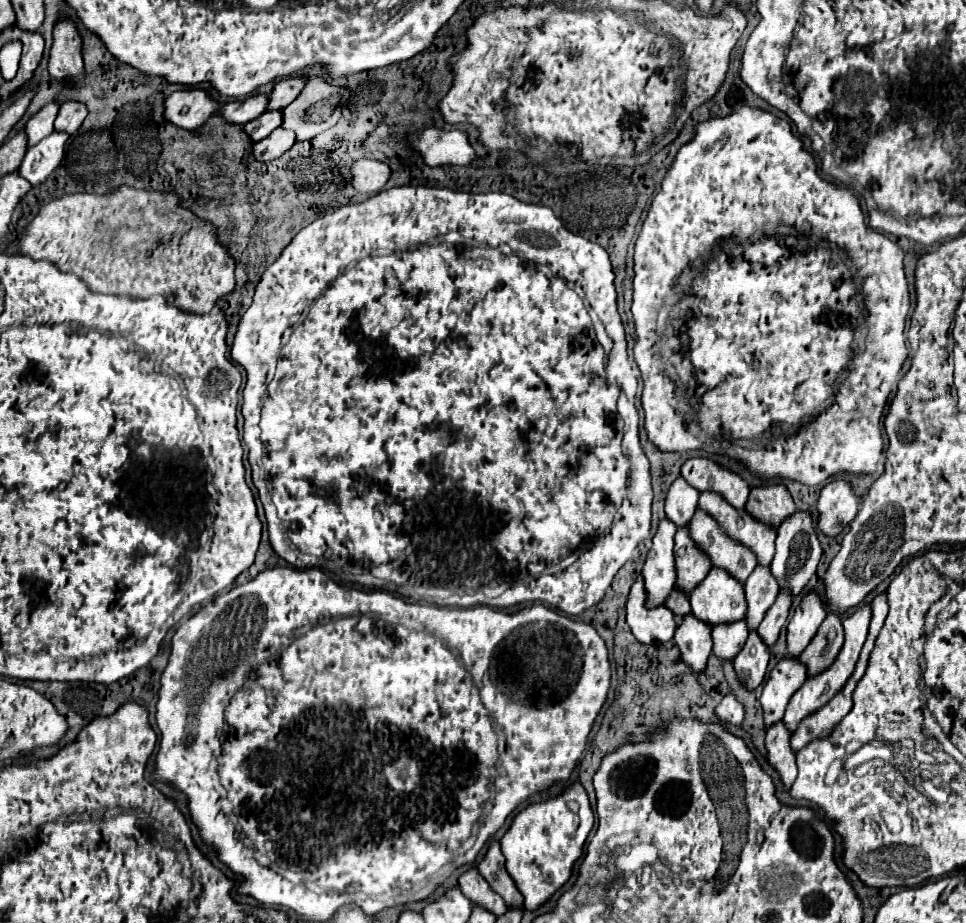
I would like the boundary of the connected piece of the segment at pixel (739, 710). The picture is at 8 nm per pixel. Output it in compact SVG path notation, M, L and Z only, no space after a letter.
M726 694L724 700L716 708L716 716L718 716L718 720L722 720L726 724L738 726L744 720L744 708L732 694Z

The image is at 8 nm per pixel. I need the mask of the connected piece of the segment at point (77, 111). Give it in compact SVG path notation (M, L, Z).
M72 100L64 102L60 106L58 116L56 116L56 130L66 132L66 134L74 134L80 128L80 124L84 122L86 114L88 114L88 110L84 104L72 102Z

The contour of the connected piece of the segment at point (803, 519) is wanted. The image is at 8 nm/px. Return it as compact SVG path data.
M796 512L788 520L784 520L784 524L778 530L776 554L774 554L774 560L770 564L772 576L776 576L776 582L780 584L780 590L790 590L792 598L800 596L802 590L806 588L808 580L816 572L820 554L822 554L822 548L820 548L818 534L816 534L816 528L812 526L812 518L810 518L808 512Z

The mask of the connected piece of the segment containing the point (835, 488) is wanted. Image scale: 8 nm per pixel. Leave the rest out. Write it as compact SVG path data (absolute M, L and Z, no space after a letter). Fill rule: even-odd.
M844 480L828 482L818 498L818 530L830 538L842 534L858 514L858 498Z

